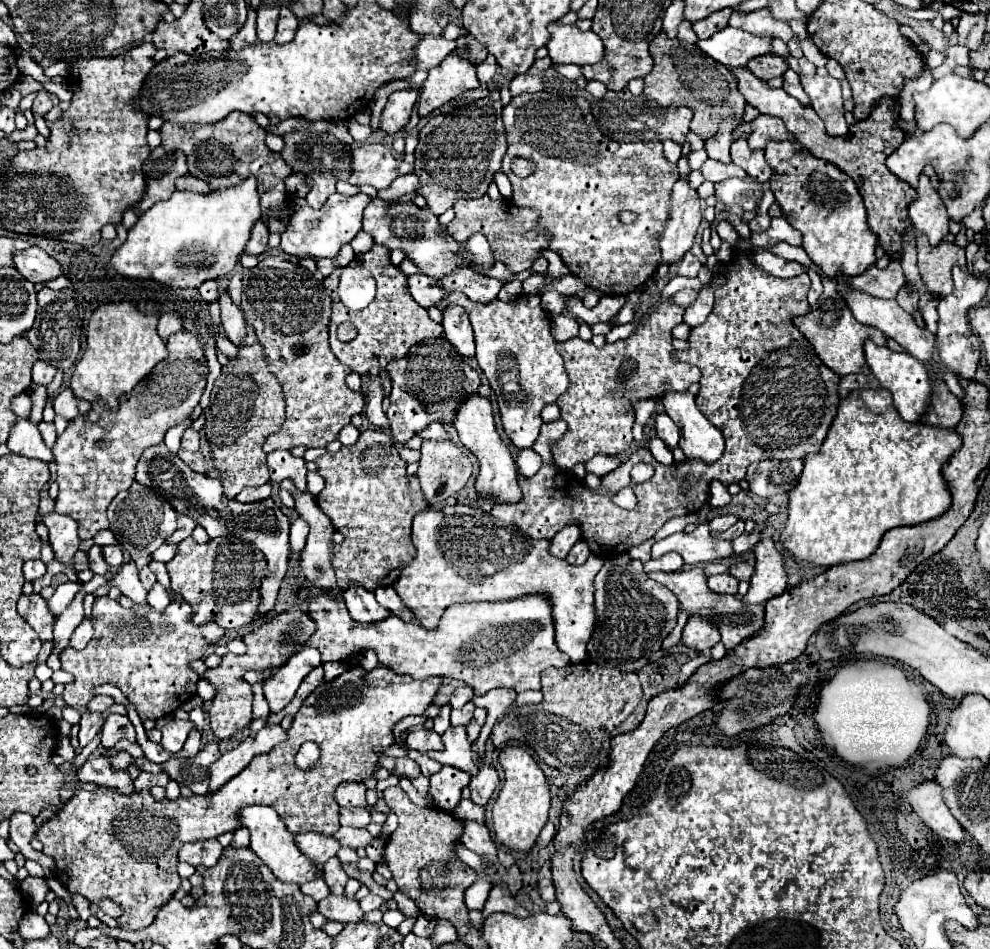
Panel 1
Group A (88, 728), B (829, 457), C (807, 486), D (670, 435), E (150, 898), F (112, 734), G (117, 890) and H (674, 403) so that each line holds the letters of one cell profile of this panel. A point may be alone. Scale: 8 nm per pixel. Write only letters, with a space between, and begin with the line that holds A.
A
B C
D
E G
F
H

